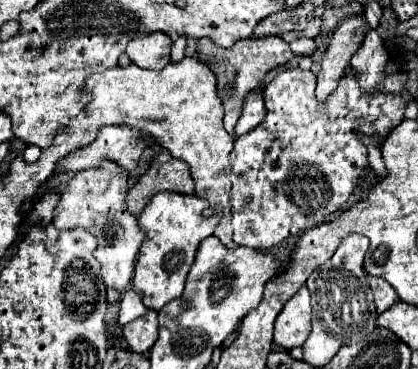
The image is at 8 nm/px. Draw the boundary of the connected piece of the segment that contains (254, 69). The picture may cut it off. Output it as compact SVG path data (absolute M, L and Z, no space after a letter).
M265 36L265 38L245 38L239 40L237 44L233 44L233 48L221 48L217 44L213 44L213 40L205 40L201 38L197 42L197 58L199 62L207 64L211 68L211 72L217 76L217 94L223 100L223 108L225 108L225 130L235 136L235 124L241 116L241 104L245 102L245 96L259 88L265 74L285 62L289 62L295 54L291 52L289 44L285 40L281 40L279 36Z

